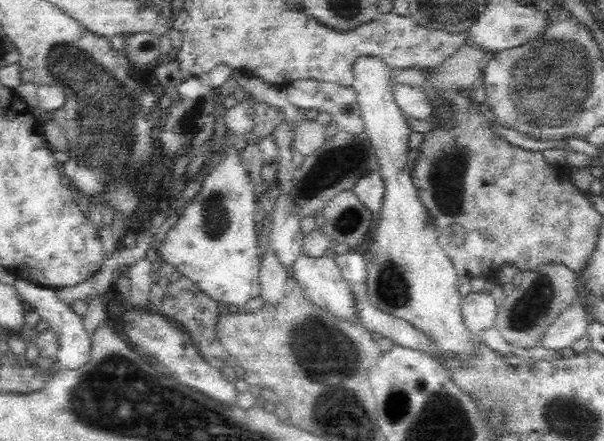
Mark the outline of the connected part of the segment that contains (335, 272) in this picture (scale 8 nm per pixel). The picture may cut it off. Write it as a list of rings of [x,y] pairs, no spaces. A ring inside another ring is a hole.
[[[301,253],[291,265],[293,265],[293,279],[310,300],[325,306],[332,312],[339,313],[339,315],[353,317],[351,313],[351,284],[344,278],[342,269],[332,253],[324,256]]]

